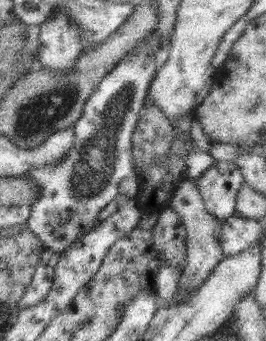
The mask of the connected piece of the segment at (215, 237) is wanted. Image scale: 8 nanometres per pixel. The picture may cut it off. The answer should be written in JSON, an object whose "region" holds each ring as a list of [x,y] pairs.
{"region":[[[185,178],[180,181],[171,194],[169,204],[171,209],[180,215],[187,232],[186,264],[179,280],[179,286],[181,288],[199,287],[224,257],[219,241],[222,220],[212,216],[206,210],[206,205],[194,180]]]}

